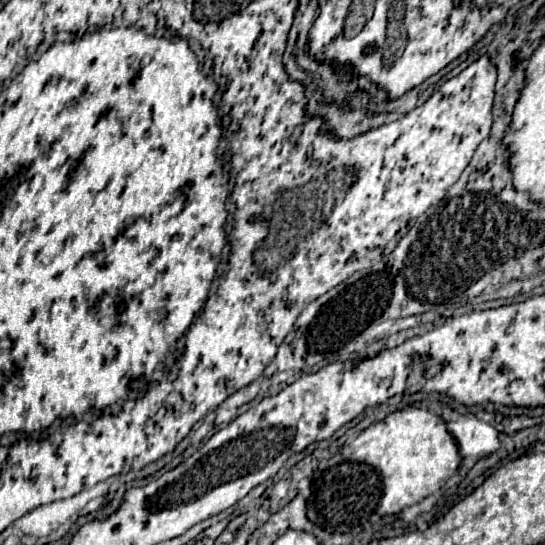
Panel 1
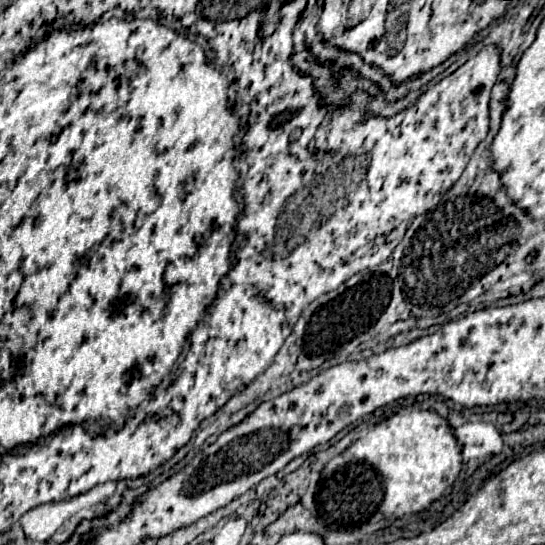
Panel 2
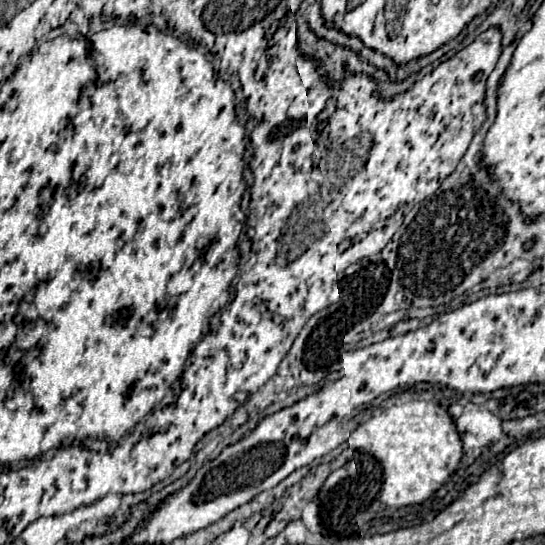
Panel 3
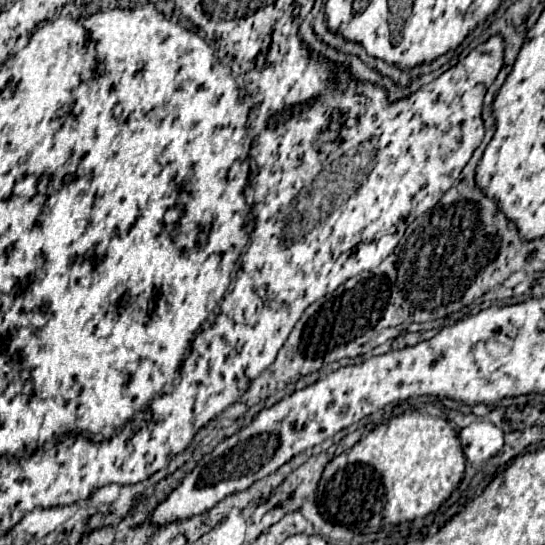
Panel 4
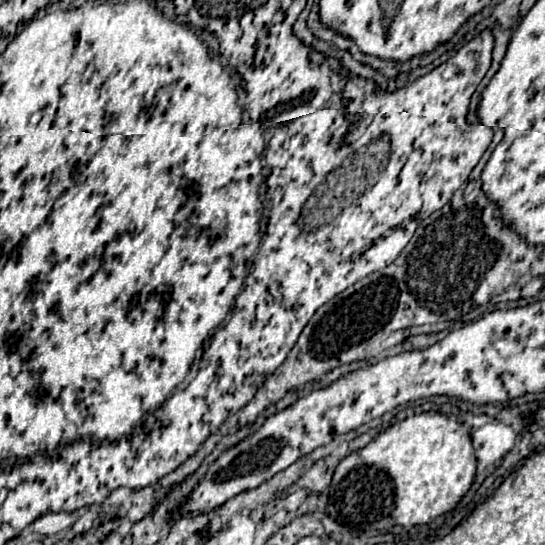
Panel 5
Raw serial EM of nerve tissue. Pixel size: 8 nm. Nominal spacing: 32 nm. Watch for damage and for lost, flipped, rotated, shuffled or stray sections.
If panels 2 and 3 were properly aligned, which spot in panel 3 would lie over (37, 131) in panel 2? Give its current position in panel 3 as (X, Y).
(39, 143)

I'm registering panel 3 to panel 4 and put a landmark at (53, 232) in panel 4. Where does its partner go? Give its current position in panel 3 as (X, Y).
(55, 244)

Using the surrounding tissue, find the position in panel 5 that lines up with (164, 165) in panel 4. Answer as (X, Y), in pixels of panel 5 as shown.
(174, 166)

